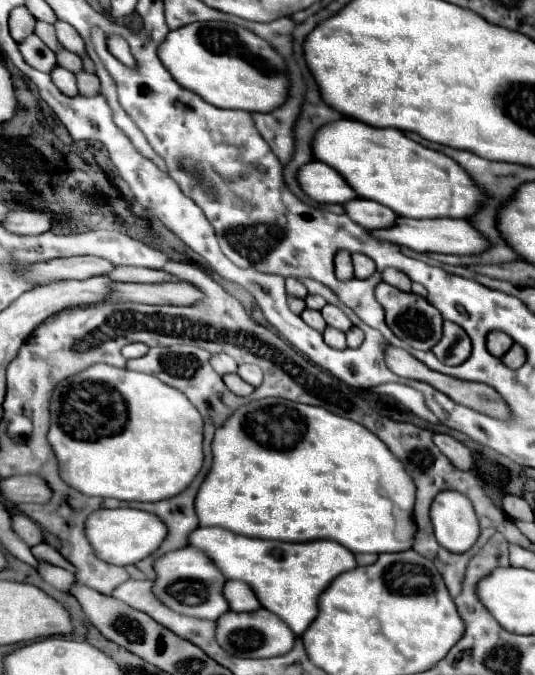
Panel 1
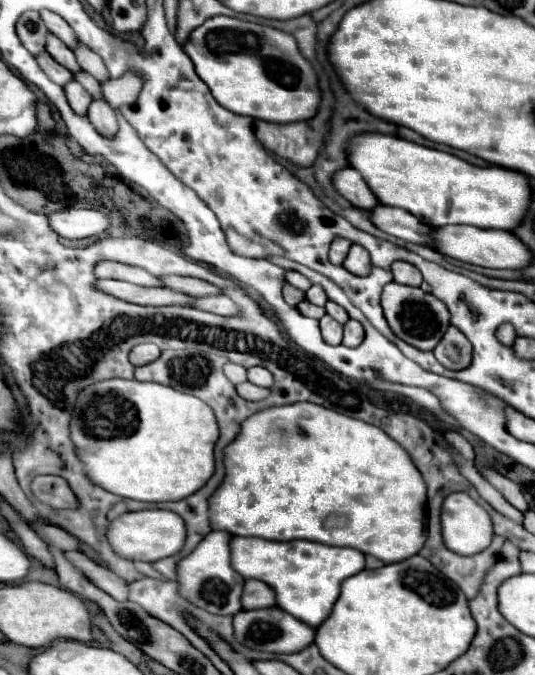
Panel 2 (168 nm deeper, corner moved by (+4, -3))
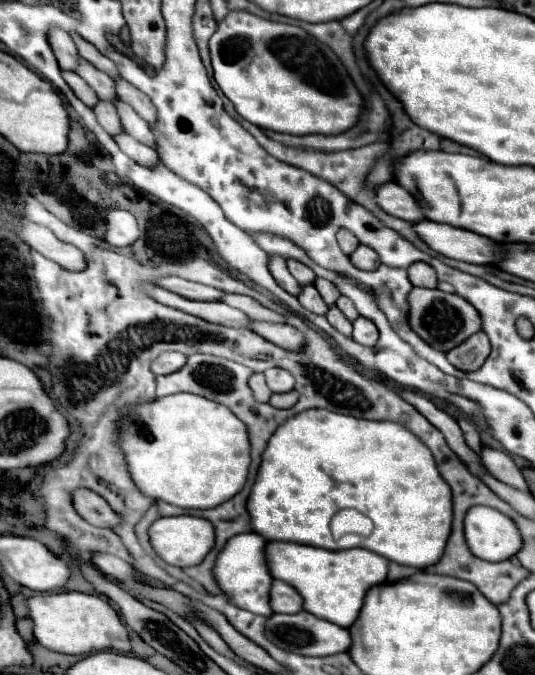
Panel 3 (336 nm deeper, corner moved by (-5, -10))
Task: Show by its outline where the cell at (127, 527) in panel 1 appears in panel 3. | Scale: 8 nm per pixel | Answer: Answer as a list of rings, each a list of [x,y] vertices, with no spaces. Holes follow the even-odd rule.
[[[172,516],[172,518],[158,518],[150,530],[150,544],[154,548],[154,552],[172,566],[178,568],[186,568],[186,566],[196,566],[204,560],[206,552],[210,552],[210,548],[214,546],[214,528],[208,520],[196,518],[196,516]]]

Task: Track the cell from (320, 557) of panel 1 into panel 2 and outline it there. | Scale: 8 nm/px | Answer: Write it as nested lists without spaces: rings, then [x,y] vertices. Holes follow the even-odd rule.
[[[257,537],[231,539],[233,569],[245,579],[261,579],[277,593],[277,607],[311,627],[319,627],[339,599],[341,583],[365,569],[365,555],[351,547],[329,547],[309,541],[267,541]]]

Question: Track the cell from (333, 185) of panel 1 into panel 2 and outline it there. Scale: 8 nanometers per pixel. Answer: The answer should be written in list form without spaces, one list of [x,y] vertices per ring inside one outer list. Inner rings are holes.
[[[353,167],[337,171],[333,177],[333,183],[337,187],[337,191],[349,199],[351,205],[359,207],[359,209],[373,209],[379,201],[373,195],[373,191],[369,189],[369,185],[365,183],[365,179],[361,177],[361,173],[357,173]]]

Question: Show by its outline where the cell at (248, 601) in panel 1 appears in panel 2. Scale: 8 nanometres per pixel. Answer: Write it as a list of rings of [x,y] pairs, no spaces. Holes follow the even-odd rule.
[[[247,579],[243,597],[241,597],[243,609],[267,609],[275,605],[275,591],[257,579]]]

